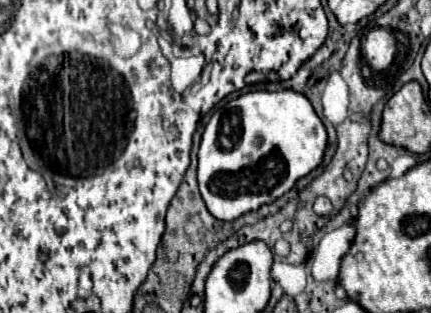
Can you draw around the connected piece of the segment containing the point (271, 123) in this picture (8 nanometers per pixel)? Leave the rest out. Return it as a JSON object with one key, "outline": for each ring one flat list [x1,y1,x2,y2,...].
{"outline":[[293,89,281,91,251,91,231,99,225,109,213,113,205,125,201,147,199,147,199,167,197,181,201,197,209,213,221,221,233,221,253,209,259,209,263,203,271,203,283,193,287,193,295,181,309,171,313,171,325,153,327,131,317,117,313,105,303,93]]}

